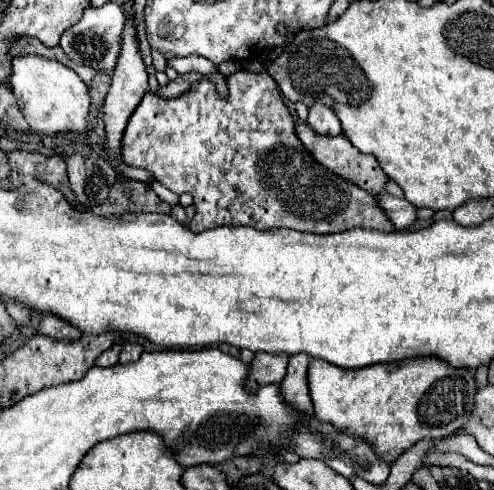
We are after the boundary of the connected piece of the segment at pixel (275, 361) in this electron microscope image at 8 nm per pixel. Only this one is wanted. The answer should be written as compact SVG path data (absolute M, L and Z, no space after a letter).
M256 353L252 363L250 363L246 389L252 393L252 385L264 387L264 385L270 385L270 383L282 383L282 379L286 375L288 359L290 357L286 353L278 353L278 355Z

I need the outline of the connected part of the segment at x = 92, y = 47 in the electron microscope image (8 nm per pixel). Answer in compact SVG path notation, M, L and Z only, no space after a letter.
M106 3L104 7L98 9L88 9L76 25L66 29L60 37L60 47L64 53L76 61L78 65L88 65L96 71L108 71L112 73L116 67L116 59L120 53L120 33L126 25L126 17L122 13L122 7L118 3Z

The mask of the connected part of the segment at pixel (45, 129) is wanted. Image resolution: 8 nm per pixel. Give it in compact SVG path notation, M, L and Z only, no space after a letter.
M20 55L12 59L10 87L18 105L22 105L22 115L26 117L30 129L38 135L56 135L56 133L84 133L88 127L90 97L84 81L66 65L46 57Z

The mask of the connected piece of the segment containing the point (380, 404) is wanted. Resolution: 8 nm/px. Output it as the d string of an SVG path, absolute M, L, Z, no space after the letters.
M438 357L378 363L362 369L342 369L324 359L312 359L308 381L316 419L368 441L388 465L420 439L444 439L458 431L468 421L476 395L474 371L454 369Z

